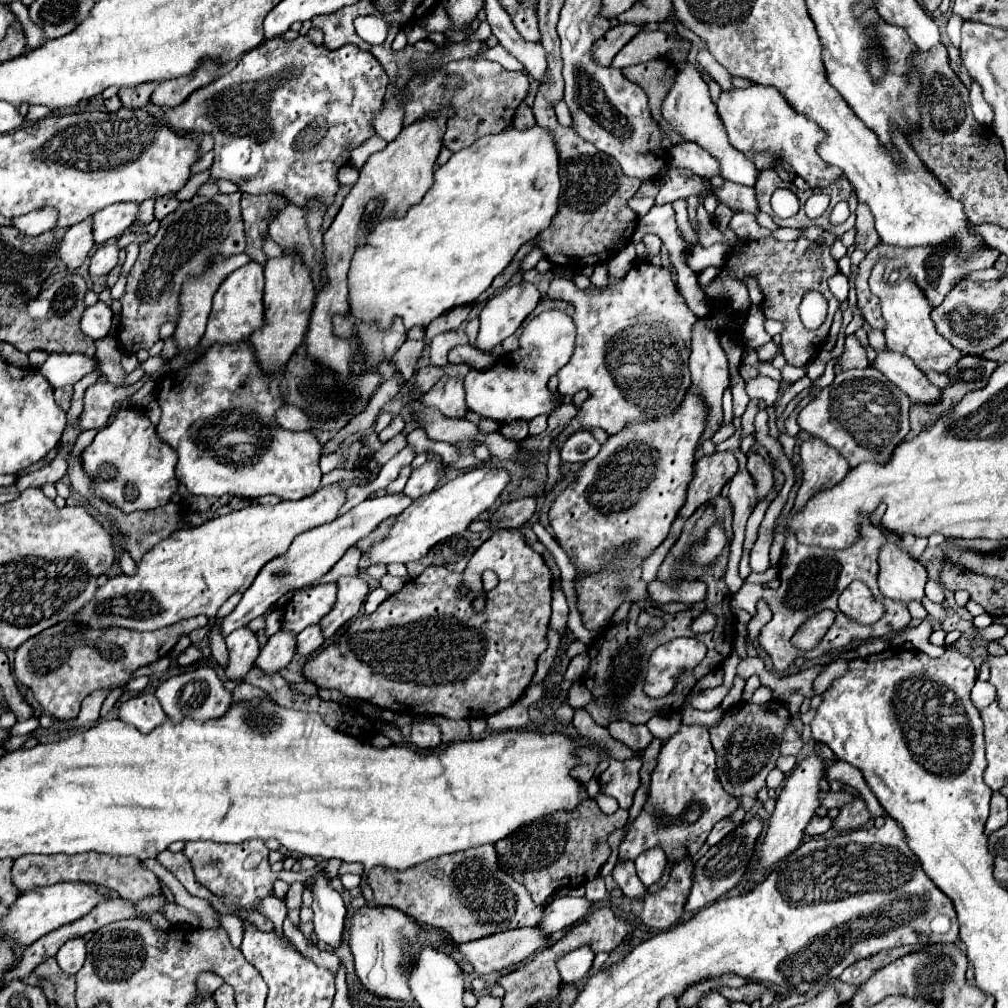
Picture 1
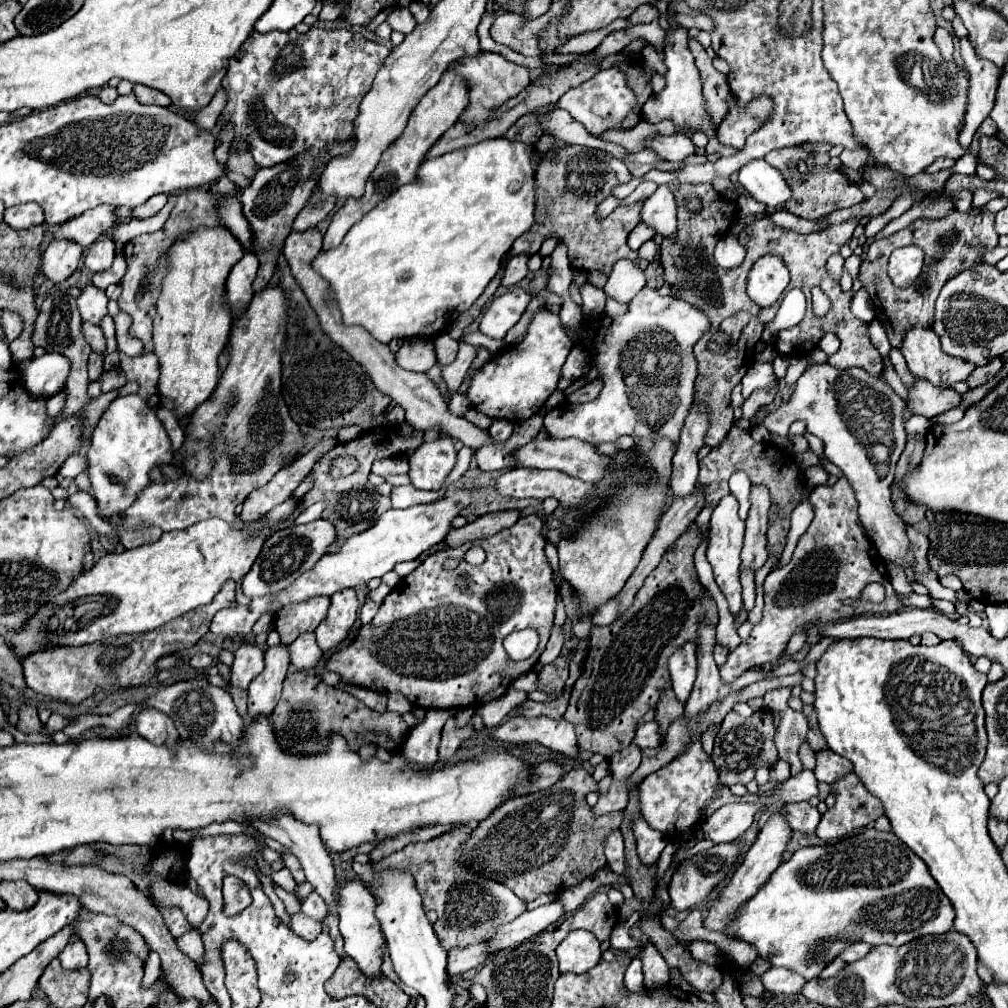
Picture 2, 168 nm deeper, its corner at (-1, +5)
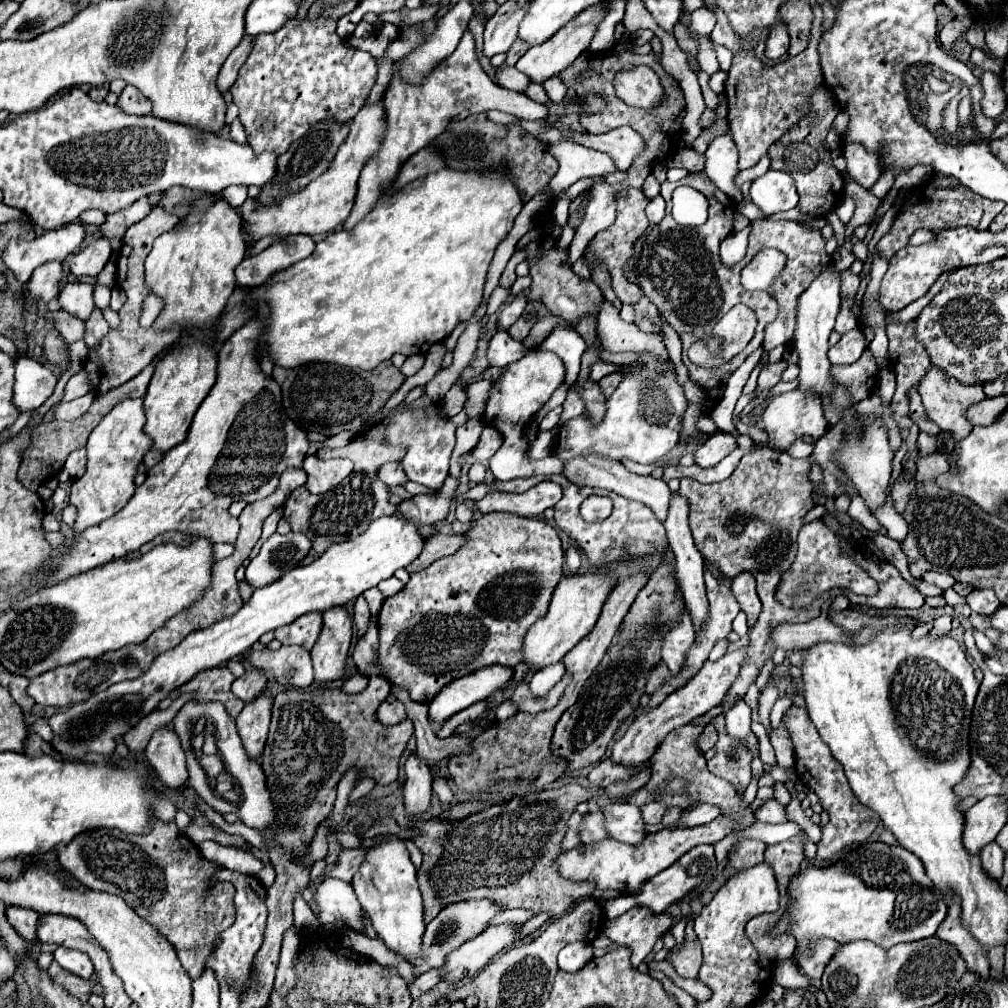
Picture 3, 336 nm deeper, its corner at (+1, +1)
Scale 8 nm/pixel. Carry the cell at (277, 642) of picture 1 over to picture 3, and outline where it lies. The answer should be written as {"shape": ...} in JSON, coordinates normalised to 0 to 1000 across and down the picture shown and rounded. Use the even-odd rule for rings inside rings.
{"shape":[[[266,681],[264,688],[260,688],[260,692],[252,696],[246,696],[238,706],[238,710],[234,712],[240,740],[250,754],[256,754],[260,750],[268,720],[268,704],[270,704],[270,688]]]}

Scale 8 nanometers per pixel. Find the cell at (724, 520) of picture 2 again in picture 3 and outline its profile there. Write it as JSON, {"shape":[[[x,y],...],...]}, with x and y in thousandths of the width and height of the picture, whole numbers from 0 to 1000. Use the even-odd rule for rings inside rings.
{"shape":[[[700,567],[698,569],[698,573],[700,573],[700,593],[702,593],[702,599],[704,599],[704,603],[702,603],[702,613],[700,613],[700,617],[698,617],[698,621],[696,621],[696,625],[690,629],[690,635],[688,635],[688,639],[683,643],[683,647],[681,647],[681,655],[679,655],[679,663],[671,669],[671,671],[667,671],[665,675],[661,675],[647,690],[645,690],[645,696],[643,696],[643,700],[639,700],[635,706],[643,706],[643,704],[647,704],[647,702],[651,702],[651,700],[655,700],[667,687],[671,687],[673,683],[677,683],[679,679],[683,679],[688,671],[690,671],[690,667],[696,663],[696,659],[702,655],[702,649],[706,647],[706,643],[708,643],[708,639],[712,637],[712,635],[716,635],[716,633],[720,633],[724,627],[726,627],[726,615],[730,613],[730,609],[734,607],[734,601],[732,601],[732,597],[730,597],[730,593],[728,593],[728,589],[726,589],[726,577],[720,573],[720,575],[710,575],[704,567]]]}

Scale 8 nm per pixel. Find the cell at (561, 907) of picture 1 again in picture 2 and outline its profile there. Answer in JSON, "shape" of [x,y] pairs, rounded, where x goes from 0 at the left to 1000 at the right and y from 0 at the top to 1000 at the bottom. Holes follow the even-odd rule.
{"shape":[[[550,893],[542,899],[524,903],[520,909],[504,915],[504,919],[496,919],[492,927],[486,933],[488,944],[500,942],[500,940],[510,940],[518,937],[520,933],[526,933],[540,925],[544,919],[554,917],[554,913],[560,909],[560,897],[556,893]]]}

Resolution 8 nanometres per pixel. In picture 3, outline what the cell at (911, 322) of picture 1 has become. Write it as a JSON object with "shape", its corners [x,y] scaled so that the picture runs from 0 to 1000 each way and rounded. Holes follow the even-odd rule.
{"shape":[[[927,365],[921,367],[919,375],[913,379],[911,389],[915,393],[915,399],[917,399],[921,415],[925,419],[929,419],[935,429],[944,431],[944,435],[946,435],[948,440],[952,437],[956,437],[962,431],[962,427],[964,427],[964,421],[958,415],[958,407],[964,401],[974,399],[978,395],[976,389],[974,389],[974,383],[954,383],[952,379],[946,379],[946,375],[938,375],[938,371],[935,371],[933,367],[927,367]]]}

